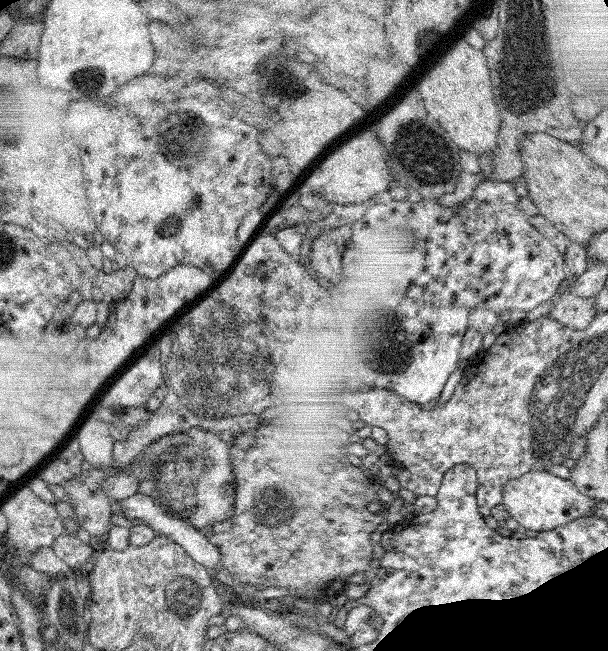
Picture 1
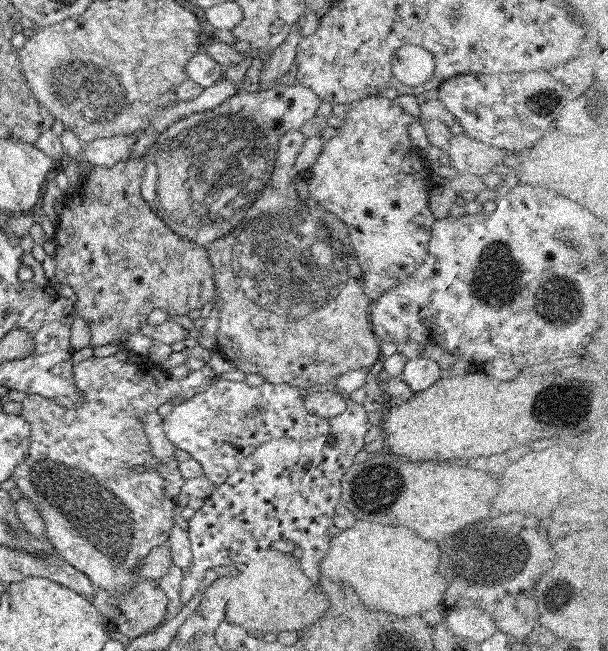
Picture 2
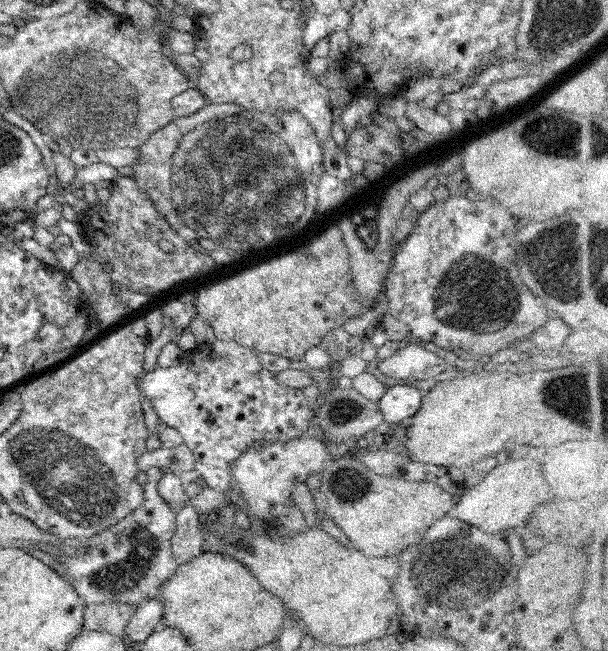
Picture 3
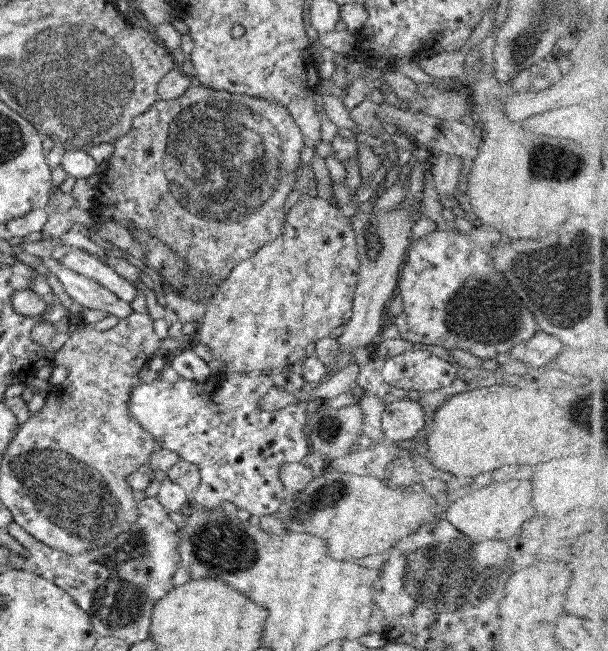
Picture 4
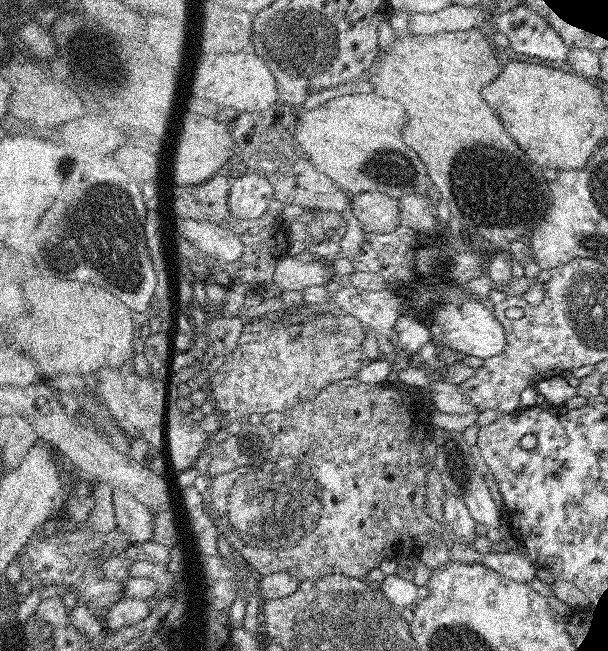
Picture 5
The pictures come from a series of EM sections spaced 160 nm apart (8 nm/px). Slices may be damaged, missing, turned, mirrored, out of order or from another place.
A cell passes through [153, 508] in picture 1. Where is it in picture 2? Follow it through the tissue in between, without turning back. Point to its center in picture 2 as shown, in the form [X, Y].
[105, 152]

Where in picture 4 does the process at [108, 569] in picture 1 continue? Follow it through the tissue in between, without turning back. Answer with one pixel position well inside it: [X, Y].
[66, 59]

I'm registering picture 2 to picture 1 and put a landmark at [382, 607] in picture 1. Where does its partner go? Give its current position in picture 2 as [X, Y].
[12, 262]

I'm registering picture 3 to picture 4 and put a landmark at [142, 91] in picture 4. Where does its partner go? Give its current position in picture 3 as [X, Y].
[147, 107]

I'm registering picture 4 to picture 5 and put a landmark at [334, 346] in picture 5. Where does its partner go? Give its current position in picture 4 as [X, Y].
[250, 330]

